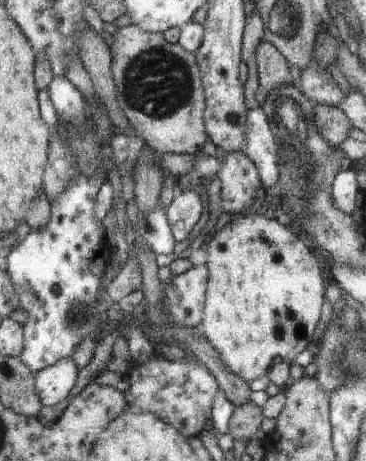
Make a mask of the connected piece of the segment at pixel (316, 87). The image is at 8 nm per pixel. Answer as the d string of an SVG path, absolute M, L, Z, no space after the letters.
M313 56L311 65L302 71L297 88L303 91L313 104L325 104L336 106L345 96L336 84L327 82L322 78L321 72L324 67L320 67Z

